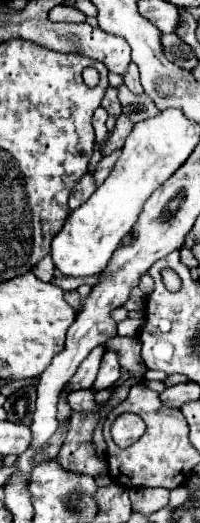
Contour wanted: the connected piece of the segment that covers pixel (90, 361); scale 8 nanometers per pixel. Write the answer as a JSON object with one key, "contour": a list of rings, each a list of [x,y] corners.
{"contour":[[[94,348],[84,360],[82,364],[78,366],[76,374],[72,376],[72,380],[68,382],[70,390],[78,390],[78,388],[92,388],[94,380],[96,380],[96,374],[98,374],[98,366],[100,366],[100,360],[102,360],[102,354],[104,354],[106,348]]]}

